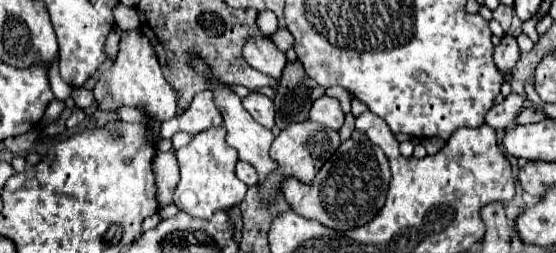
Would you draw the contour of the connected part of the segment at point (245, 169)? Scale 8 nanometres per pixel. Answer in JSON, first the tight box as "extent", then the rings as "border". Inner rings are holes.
{"extent":[237,160,259,186],"border":[[[241,160],[237,162],[237,178],[243,180],[247,186],[255,186],[259,182],[259,176],[257,176],[255,168],[247,162],[241,162]]]}

